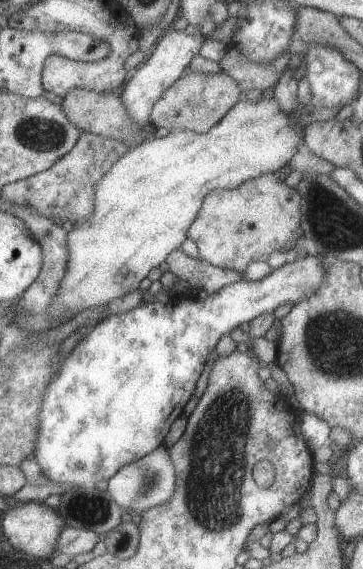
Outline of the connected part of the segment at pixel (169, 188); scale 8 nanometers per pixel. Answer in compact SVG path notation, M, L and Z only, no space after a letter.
M262 96L260 99L258 99L256 102L250 102L243 97L239 99L228 111L213 125L209 127L208 131L205 131L204 133L198 133L194 132L192 130L174 130L173 132L168 131L167 135L160 138L154 138L151 137L150 139L146 139L143 142L140 142L137 146L134 146L130 148L116 163L112 164L112 167L101 177L101 180L96 184L95 190L93 191L94 201L93 201L93 212L90 217L90 219L78 222L77 224L73 225L73 228L70 232L67 233L67 248L68 248L68 259L67 259L67 272L65 273L65 276L63 277L63 281L61 282L61 287L59 288L59 291L57 292L57 295L53 298L53 301L51 302L51 305L49 306L49 317L52 316L62 316L64 314L64 311L72 311L72 309L77 309L78 312L89 309L90 307L102 305L104 303L108 303L109 301L112 301L115 297L122 297L127 293L130 293L138 288L138 283L141 279L144 279L146 275L148 275L148 271L150 269L154 269L154 267L158 267L162 261L165 261L166 256L175 249L178 249L180 247L180 244L184 241L184 239L187 238L187 227L190 227L190 224L192 223L192 220L197 216L198 210L200 209L202 200L204 199L204 196L212 190L231 190L235 187L238 187L242 182L247 181L249 179L257 178L258 176L261 176L265 173L271 173L271 174L280 174L282 175L285 171L286 165L288 163L288 160L296 151L305 149L305 143L303 141L303 135L304 135L304 128L305 125L302 124L302 121L300 120L305 107L310 106L311 103L308 103L307 105L302 105L301 109L298 113L292 112L292 113L286 113L285 111L282 111L280 107L278 107L277 101L273 97L264 97Z

